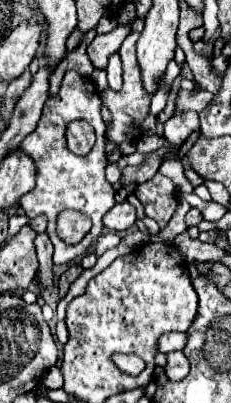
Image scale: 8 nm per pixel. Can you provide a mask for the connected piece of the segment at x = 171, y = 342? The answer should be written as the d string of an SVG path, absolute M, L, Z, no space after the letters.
M167 332L159 338L159 352L173 352L173 350L183 350L187 344L189 334L187 332Z

